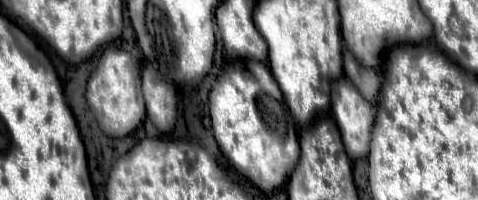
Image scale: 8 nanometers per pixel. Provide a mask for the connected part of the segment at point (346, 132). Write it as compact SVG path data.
M348 79L332 81L332 113L348 157L352 161L368 157L376 109L356 93Z

